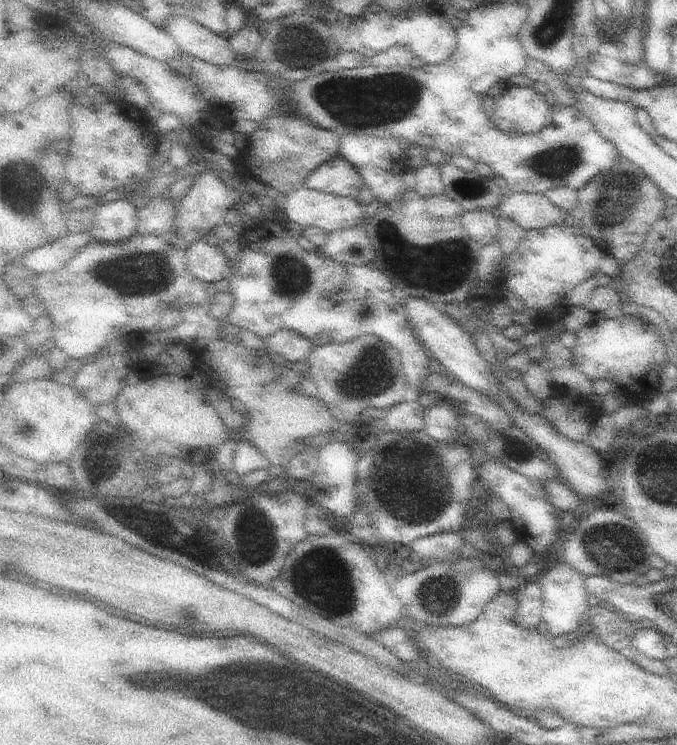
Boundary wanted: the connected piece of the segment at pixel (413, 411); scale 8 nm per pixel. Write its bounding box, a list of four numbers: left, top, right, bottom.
[385,399,426,432]

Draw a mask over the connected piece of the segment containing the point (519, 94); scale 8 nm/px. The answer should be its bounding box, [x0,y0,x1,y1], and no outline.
[489,86,552,136]

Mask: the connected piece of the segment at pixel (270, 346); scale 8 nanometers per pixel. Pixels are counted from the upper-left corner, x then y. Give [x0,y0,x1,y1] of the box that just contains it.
[266,330,314,362]

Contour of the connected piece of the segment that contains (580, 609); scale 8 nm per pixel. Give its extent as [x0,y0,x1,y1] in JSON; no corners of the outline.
[539,559,591,638]

